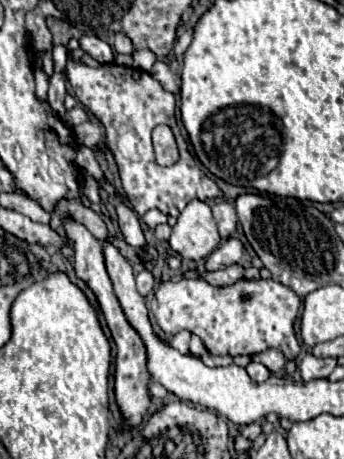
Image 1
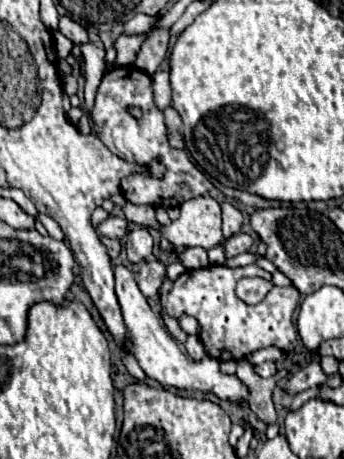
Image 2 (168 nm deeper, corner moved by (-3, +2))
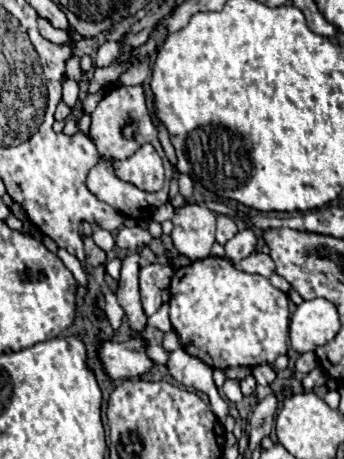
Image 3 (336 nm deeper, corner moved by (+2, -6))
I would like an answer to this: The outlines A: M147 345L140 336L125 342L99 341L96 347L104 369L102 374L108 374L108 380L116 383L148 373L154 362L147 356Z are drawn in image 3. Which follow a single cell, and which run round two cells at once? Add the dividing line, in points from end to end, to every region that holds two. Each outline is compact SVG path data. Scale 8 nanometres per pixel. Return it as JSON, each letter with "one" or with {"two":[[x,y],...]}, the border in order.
{"A":"one"}

